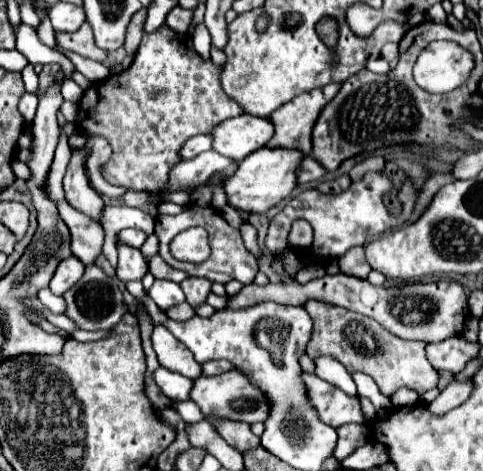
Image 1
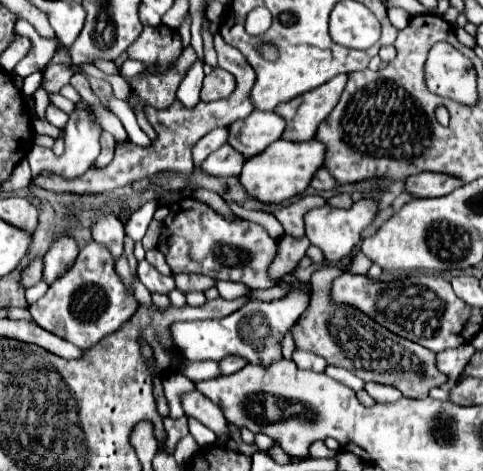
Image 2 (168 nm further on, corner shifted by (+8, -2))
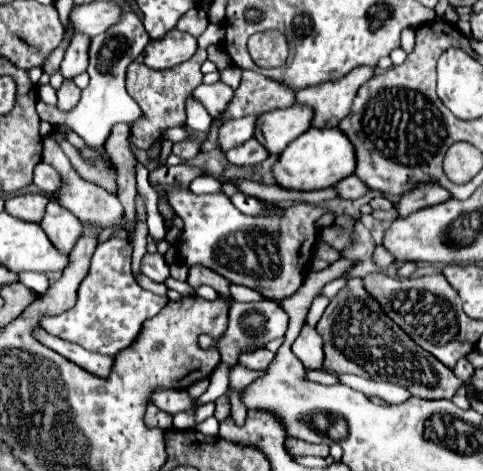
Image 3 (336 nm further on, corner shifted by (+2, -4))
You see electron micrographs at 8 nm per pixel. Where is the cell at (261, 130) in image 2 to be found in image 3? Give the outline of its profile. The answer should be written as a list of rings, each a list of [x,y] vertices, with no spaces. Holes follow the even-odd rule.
[[[292,104],[288,108],[258,116],[256,126],[262,134],[264,148],[270,154],[280,154],[286,144],[310,128],[310,116],[312,112],[304,104]]]

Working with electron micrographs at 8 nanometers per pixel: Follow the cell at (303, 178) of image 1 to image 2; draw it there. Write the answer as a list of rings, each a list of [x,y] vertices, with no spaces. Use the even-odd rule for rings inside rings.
[[[318,170],[312,184],[310,184],[314,190],[334,190],[338,186],[338,182],[332,178],[332,174],[328,174],[328,170]]]

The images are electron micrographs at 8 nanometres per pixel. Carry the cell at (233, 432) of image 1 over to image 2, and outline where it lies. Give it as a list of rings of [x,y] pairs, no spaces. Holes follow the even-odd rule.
[[[196,390],[184,394],[182,408],[184,408],[186,416],[192,416],[192,418],[200,420],[212,432],[216,432],[216,434],[230,434],[228,432],[228,422],[224,418],[222,410],[210,398],[206,398],[204,394],[200,394]]]

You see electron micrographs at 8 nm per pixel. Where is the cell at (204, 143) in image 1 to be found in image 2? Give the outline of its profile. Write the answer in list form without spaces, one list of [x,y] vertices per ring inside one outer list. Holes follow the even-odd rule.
[[[216,128],[210,134],[206,134],[204,138],[200,138],[198,144],[192,148],[194,164],[204,162],[204,158],[208,158],[208,154],[216,152],[222,144],[226,144],[226,140],[228,140],[228,128]]]

